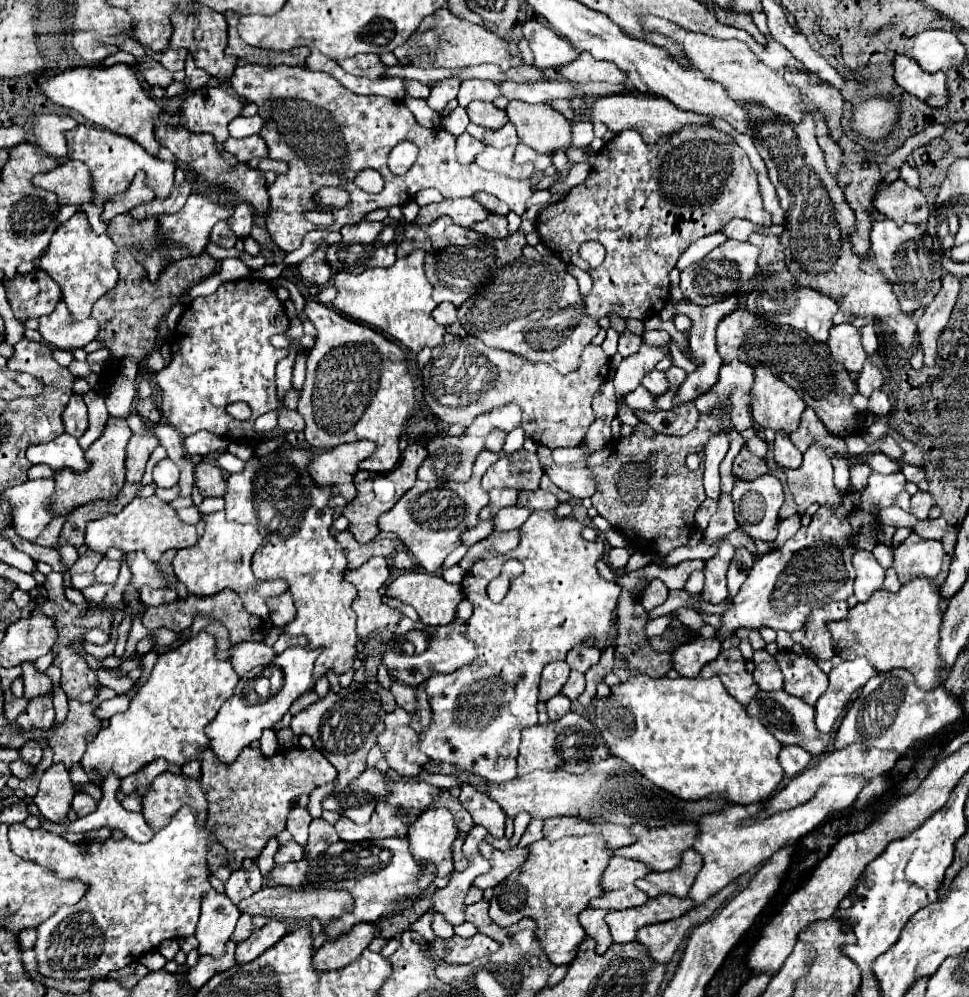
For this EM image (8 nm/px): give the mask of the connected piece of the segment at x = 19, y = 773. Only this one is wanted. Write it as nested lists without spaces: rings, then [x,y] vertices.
[[[22,759],[14,761],[14,763],[10,765],[10,771],[12,771],[12,775],[18,777],[18,779],[26,779],[26,777],[32,777],[32,775],[34,775],[34,769],[28,767]]]

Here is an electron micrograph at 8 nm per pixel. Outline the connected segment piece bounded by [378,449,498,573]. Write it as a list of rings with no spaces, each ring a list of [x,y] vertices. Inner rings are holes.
[[[480,451],[474,463],[474,473],[468,483],[456,481],[416,481],[416,485],[400,497],[400,501],[378,517],[380,531],[392,531],[404,543],[404,547],[428,573],[436,573],[446,555],[460,545],[460,535],[478,523],[478,513],[488,505],[488,493],[480,487],[480,479],[490,465],[498,461],[498,453]]]

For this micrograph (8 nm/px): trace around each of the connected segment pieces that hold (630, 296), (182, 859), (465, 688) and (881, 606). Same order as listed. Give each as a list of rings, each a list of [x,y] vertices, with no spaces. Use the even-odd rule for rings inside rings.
[[[700,127],[684,129],[684,133],[678,133],[672,141],[648,145],[642,141],[638,131],[620,131],[612,141],[604,143],[586,181],[538,215],[536,233],[540,235],[540,241],[566,265],[576,265],[592,277],[592,289],[584,297],[588,317],[598,321],[602,317],[616,315],[620,319],[644,321],[660,313],[660,309],[668,303],[668,273],[676,267],[678,257],[690,247],[690,243],[720,231],[736,217],[764,227],[772,223],[770,213],[762,207],[756,171],[752,169],[748,155],[730,135],[714,127]],[[590,239],[602,243],[606,249],[606,259],[600,267],[590,267],[578,255],[578,247]]]
[[[188,807],[180,809],[172,817],[172,823],[154,833],[152,841],[148,843],[136,843],[128,837],[120,841],[106,839],[102,843],[68,843],[60,835],[42,833],[42,829],[28,829],[22,823],[12,825],[8,837],[10,849],[20,859],[28,859],[50,869],[58,879],[76,879],[88,885],[78,905],[60,907],[48,921],[36,927],[38,937],[34,951],[38,959],[38,973],[44,977],[70,981],[80,981],[86,977],[106,979],[110,971],[136,963],[140,955],[156,949],[162,941],[194,935],[202,895],[212,889],[206,865],[206,845],[212,841],[212,835],[208,835],[206,825],[200,825]]]
[[[534,511],[520,527],[520,543],[516,549],[508,551],[504,557],[494,549],[484,553],[462,579],[464,597],[474,607],[474,613],[468,619],[466,637],[478,645],[478,655],[472,663],[460,667],[456,673],[430,677],[424,683],[424,691],[432,707],[432,719],[428,731],[420,733],[420,751],[432,761],[452,763],[462,771],[484,777],[486,781],[512,781],[516,777],[520,733],[522,729],[538,723],[538,683],[544,665],[552,661],[564,661],[566,653],[574,645],[584,643],[590,635],[598,637],[600,649],[608,641],[622,589],[618,583],[606,581],[596,569],[598,559],[604,555],[604,539],[586,541],[580,535],[582,529],[584,523],[572,517],[560,519],[552,511]],[[508,559],[522,561],[524,573],[512,579],[504,601],[492,603],[488,599],[486,585],[500,575],[502,563]]]
[[[916,577],[908,585],[902,585],[898,593],[884,589],[872,593],[864,603],[856,603],[844,621],[830,621],[834,649],[842,659],[866,657],[876,671],[908,669],[920,689],[934,689],[938,685],[940,659],[936,653],[938,629],[942,625],[944,599],[926,577]]]

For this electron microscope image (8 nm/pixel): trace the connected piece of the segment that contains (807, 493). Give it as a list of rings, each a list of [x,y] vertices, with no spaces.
[[[816,445],[804,453],[804,463],[800,469],[786,471],[786,481],[800,513],[812,503],[818,503],[820,507],[826,505],[828,509],[838,509],[842,505],[844,493],[834,485],[832,477],[830,457]]]

